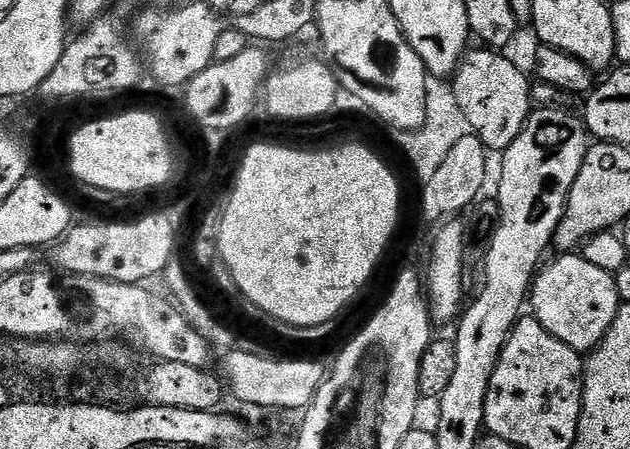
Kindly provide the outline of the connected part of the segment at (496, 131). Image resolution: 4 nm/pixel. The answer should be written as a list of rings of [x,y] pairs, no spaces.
[[[466,51],[451,77],[451,85],[472,135],[478,136],[490,153],[500,154],[519,138],[523,126],[529,121],[529,113],[534,107],[531,80],[500,51],[481,51],[485,52]]]

